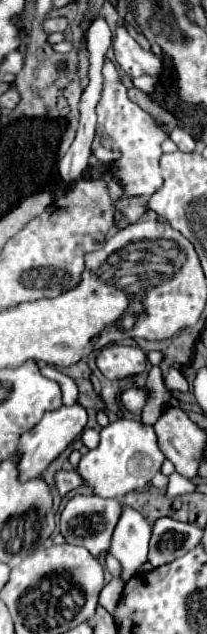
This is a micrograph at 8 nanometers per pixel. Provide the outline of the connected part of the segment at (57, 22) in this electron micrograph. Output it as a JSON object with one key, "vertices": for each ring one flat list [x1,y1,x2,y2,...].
{"vertices":[[65,16,47,18,45,24,43,24,43,28,45,28,47,34,53,34,53,32,65,32,65,28,67,28,67,18,65,18]]}

